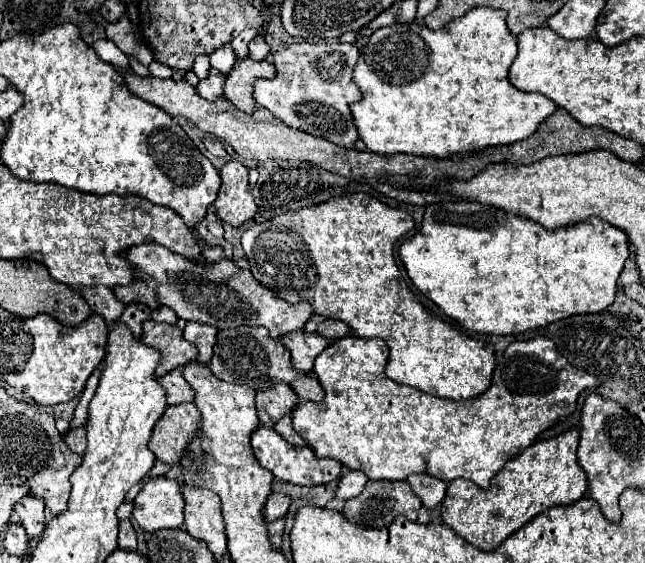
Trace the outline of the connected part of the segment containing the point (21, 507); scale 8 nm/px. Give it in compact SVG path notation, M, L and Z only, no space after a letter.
M34 495L22 497L22 501L18 501L14 505L14 513L20 519L22 527L26 529L28 539L38 537L42 533L42 529L46 527L46 521L44 521L44 501L40 497L34 497Z

